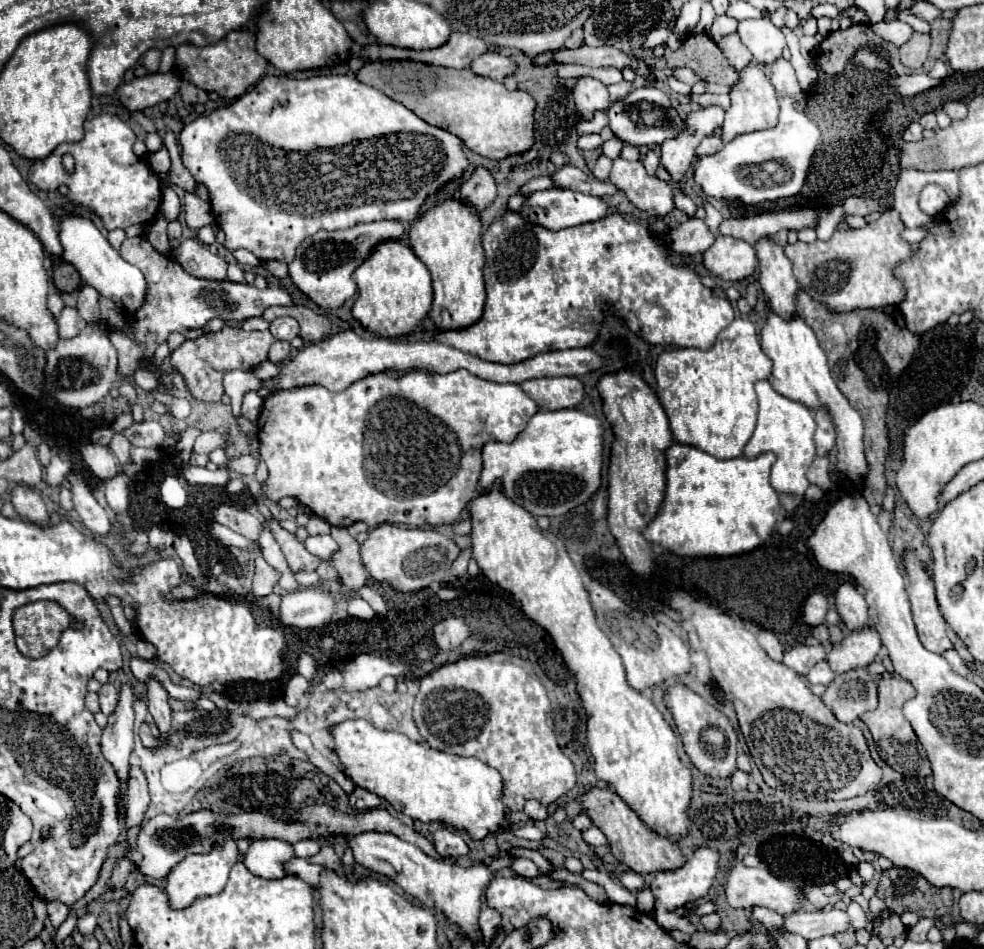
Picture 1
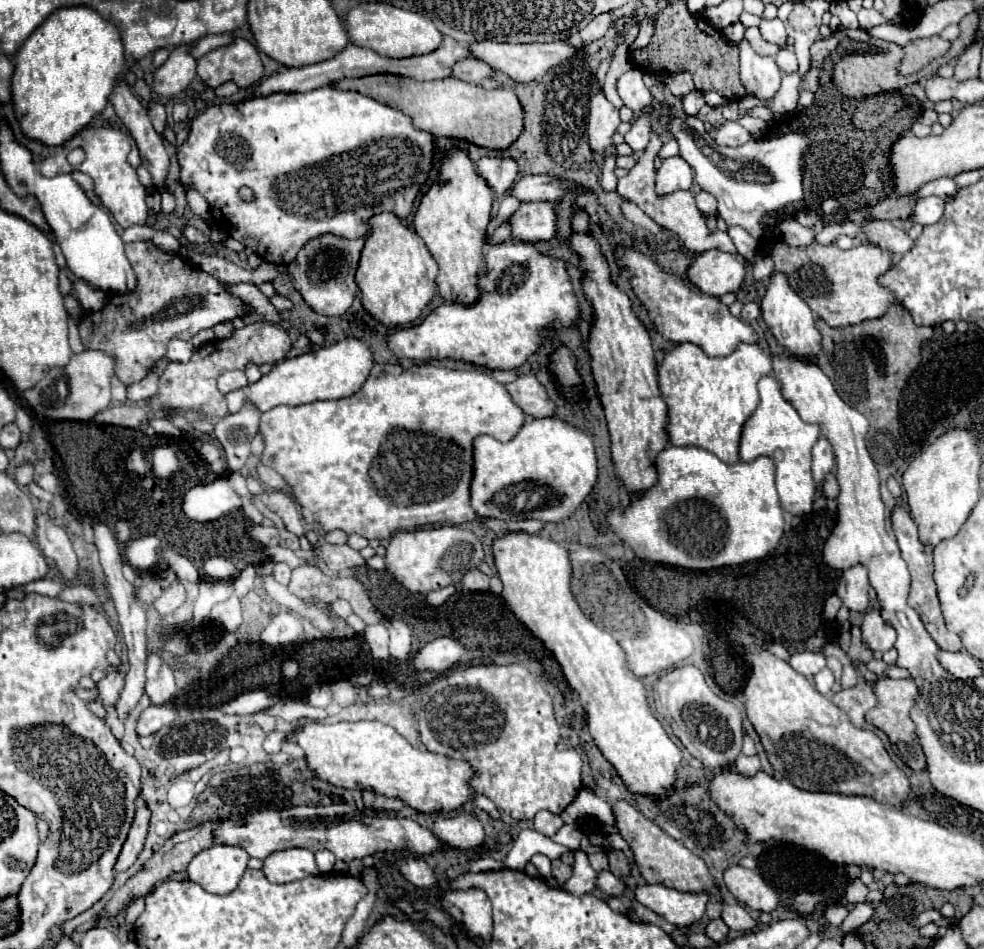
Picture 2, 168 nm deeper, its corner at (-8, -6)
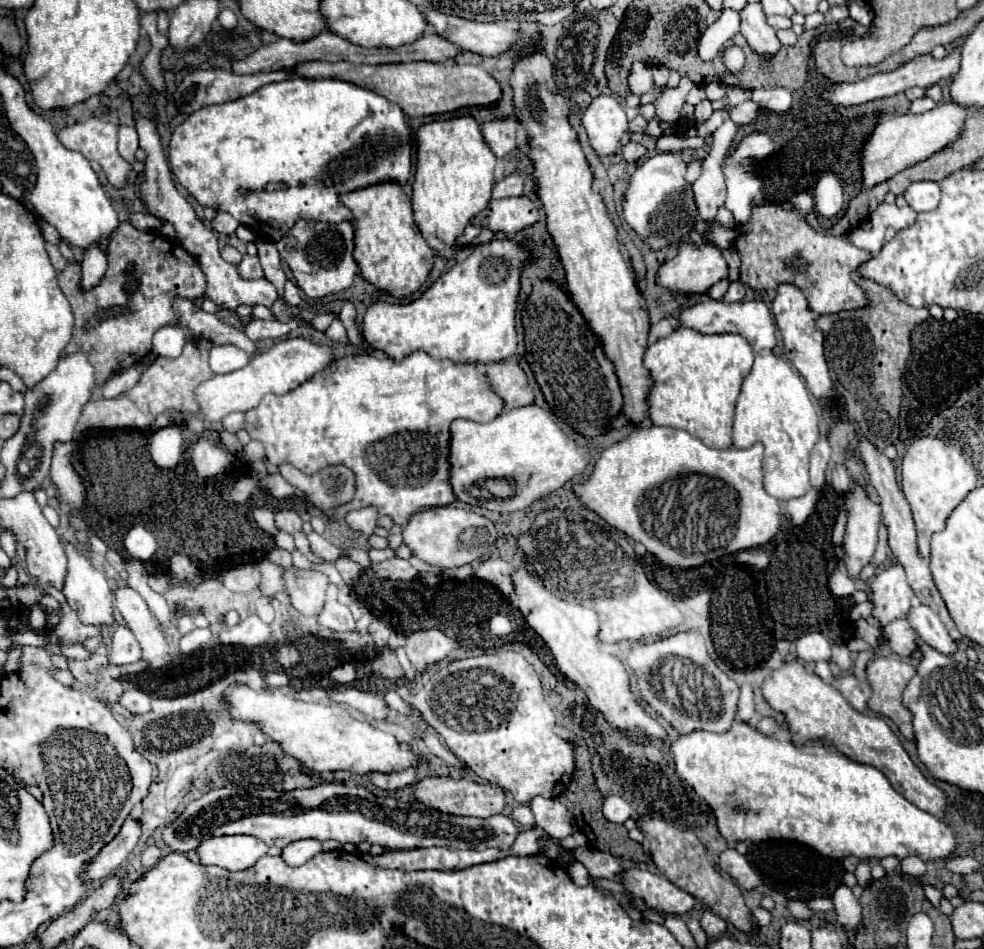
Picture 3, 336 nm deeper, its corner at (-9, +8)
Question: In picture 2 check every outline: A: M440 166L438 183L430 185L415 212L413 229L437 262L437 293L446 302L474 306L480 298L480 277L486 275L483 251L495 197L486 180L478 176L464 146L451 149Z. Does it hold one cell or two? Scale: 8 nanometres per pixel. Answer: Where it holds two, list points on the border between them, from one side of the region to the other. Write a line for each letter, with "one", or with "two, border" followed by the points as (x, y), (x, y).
A: one

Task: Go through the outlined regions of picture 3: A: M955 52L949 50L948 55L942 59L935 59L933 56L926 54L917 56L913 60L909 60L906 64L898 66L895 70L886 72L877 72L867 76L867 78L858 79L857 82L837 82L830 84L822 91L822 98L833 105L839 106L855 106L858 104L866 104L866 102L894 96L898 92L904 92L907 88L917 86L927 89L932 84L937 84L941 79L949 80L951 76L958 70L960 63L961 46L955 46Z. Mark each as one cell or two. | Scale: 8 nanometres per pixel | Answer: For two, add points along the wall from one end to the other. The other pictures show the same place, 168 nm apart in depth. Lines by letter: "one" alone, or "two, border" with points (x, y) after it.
A: one

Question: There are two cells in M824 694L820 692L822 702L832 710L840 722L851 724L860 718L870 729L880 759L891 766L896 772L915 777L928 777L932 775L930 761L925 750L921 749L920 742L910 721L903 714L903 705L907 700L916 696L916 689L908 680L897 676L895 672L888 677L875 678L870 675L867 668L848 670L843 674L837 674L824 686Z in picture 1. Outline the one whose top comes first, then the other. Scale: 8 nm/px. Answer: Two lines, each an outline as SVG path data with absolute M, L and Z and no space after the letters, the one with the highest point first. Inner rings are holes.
M867 668L837 674L823 690L826 692L820 692L822 702L845 724L878 707L877 678L870 675Z
M895 672L888 677L877 678L878 686L878 707L876 709L864 712L860 716L861 721L870 729L876 749L880 759L891 766L896 772L903 775L915 777L928 777L932 775L930 761L928 760L925 750L921 749L920 742L910 721L903 714L903 705L907 700L916 696L916 689L908 680L897 676Z

